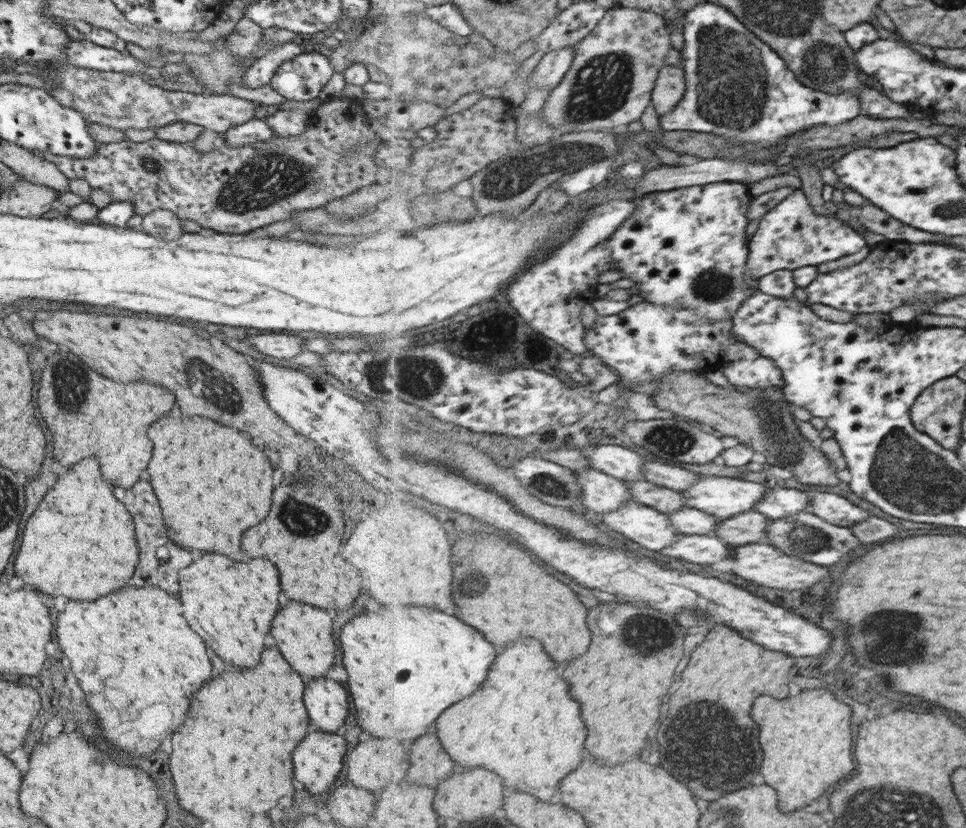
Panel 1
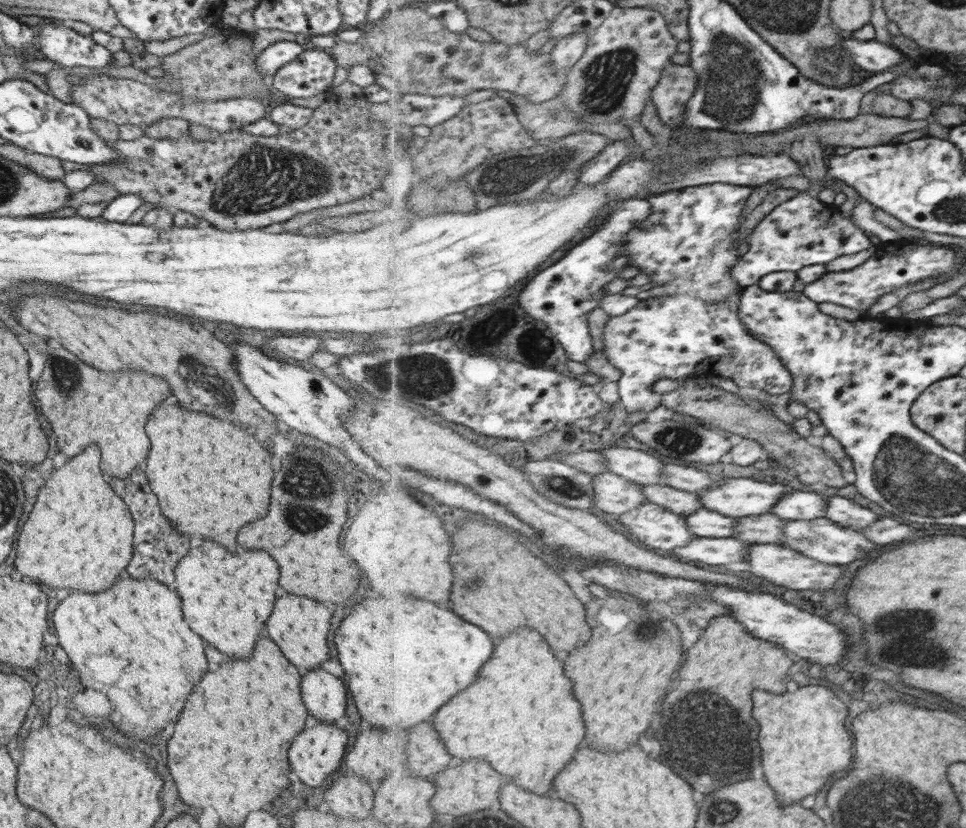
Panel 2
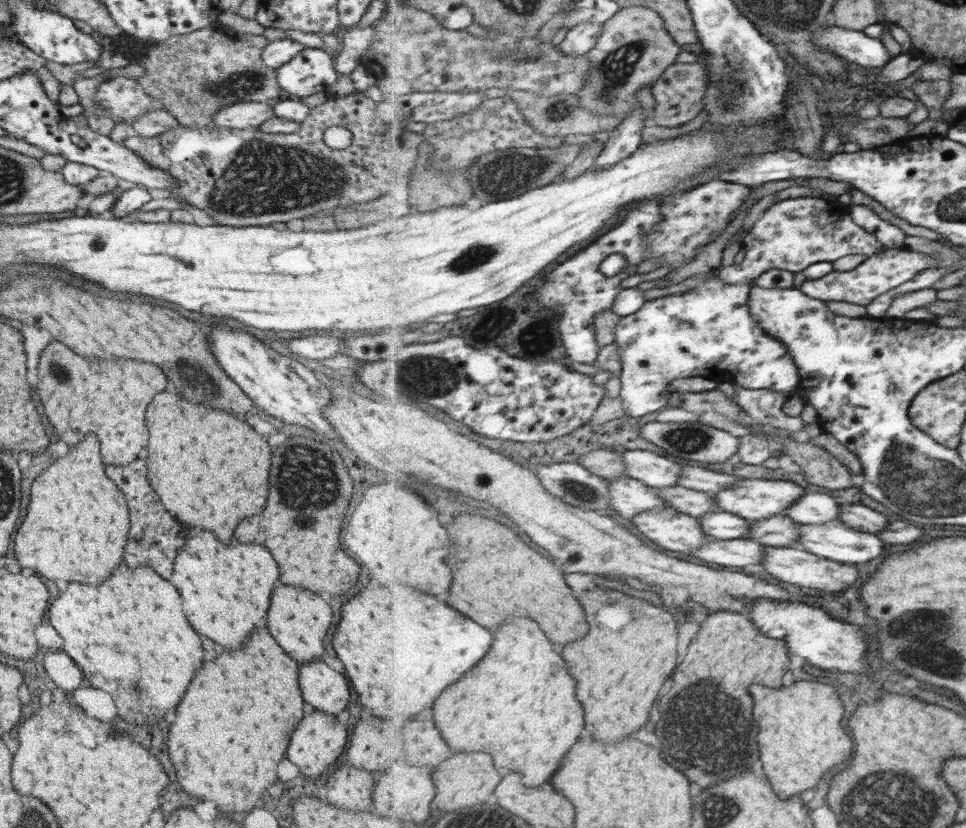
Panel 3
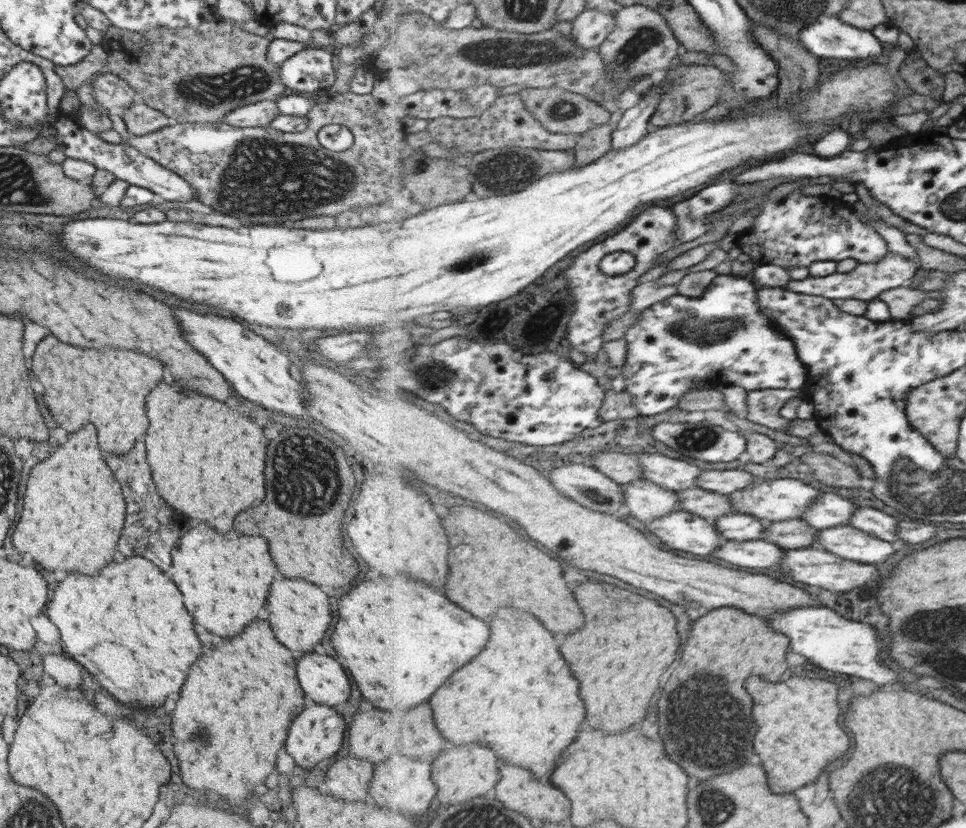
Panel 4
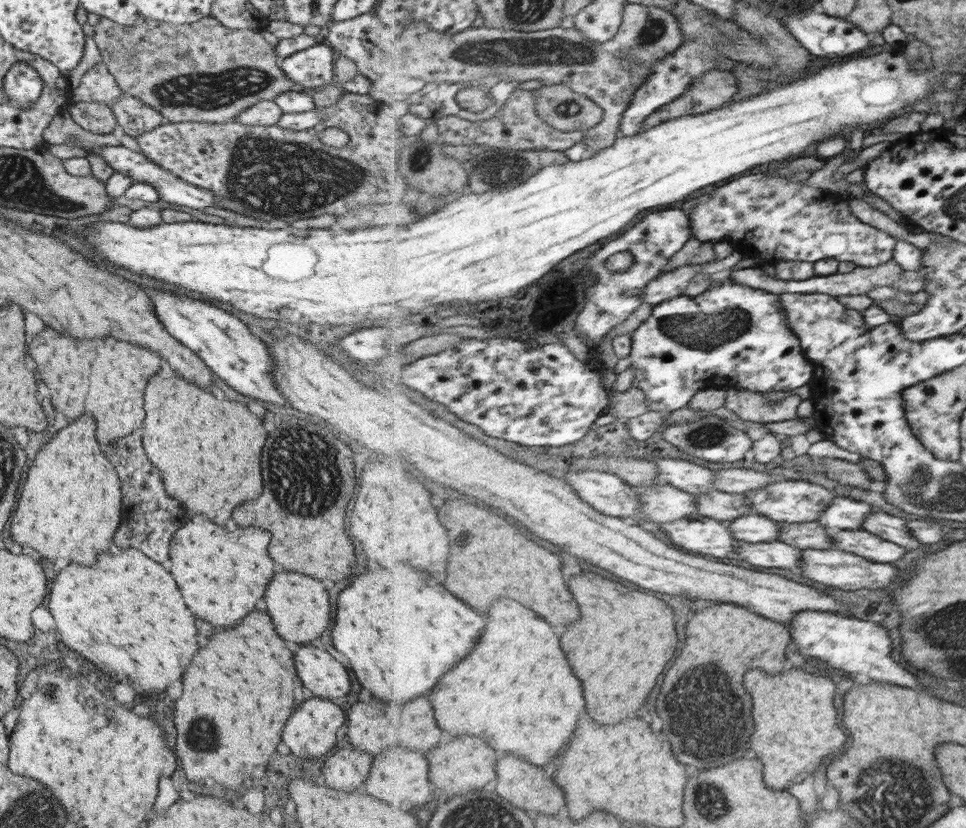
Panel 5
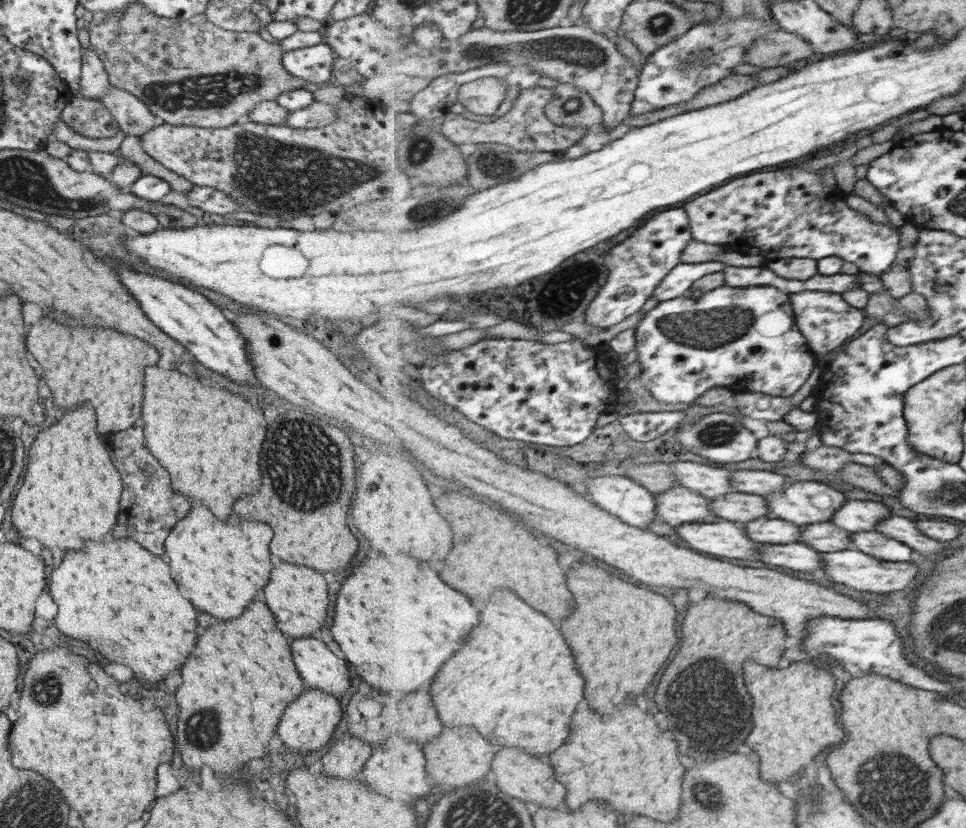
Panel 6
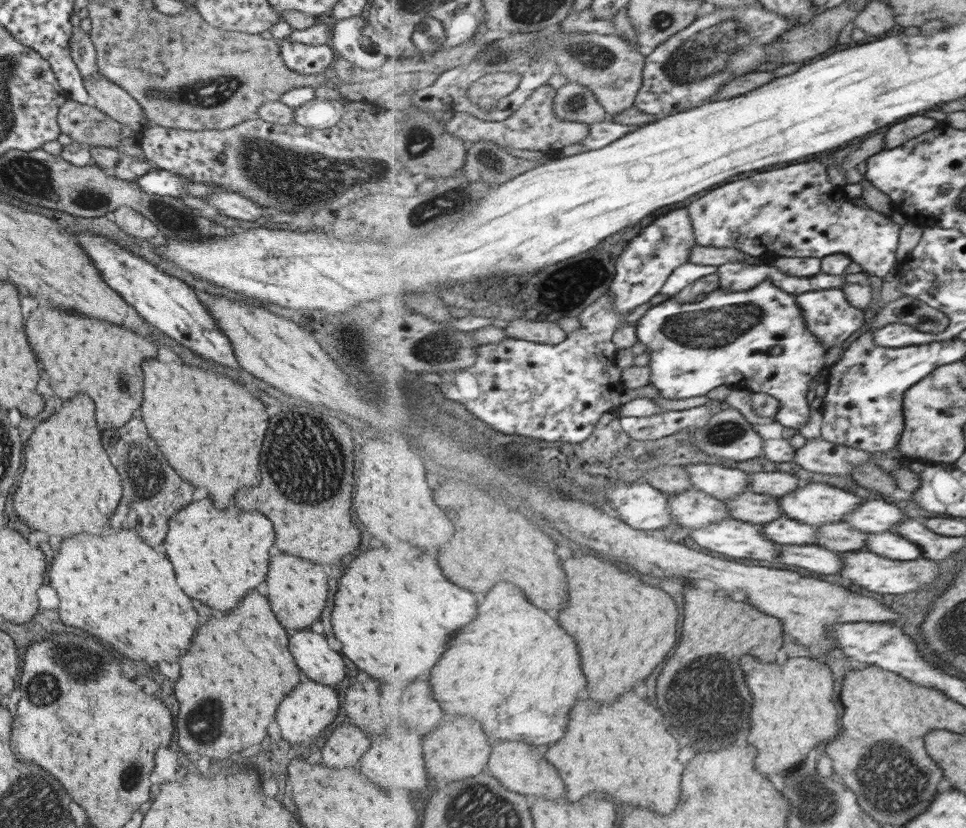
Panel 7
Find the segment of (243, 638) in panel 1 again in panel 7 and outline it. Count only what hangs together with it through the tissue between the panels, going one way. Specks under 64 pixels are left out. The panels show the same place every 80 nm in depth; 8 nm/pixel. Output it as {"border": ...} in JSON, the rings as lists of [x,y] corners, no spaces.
{"border":[[[209,498],[191,502],[175,514],[161,542],[179,588],[189,598],[221,612],[235,608],[249,590],[265,580],[271,544],[273,528],[265,516],[257,512],[239,512],[233,506],[219,512]]]}

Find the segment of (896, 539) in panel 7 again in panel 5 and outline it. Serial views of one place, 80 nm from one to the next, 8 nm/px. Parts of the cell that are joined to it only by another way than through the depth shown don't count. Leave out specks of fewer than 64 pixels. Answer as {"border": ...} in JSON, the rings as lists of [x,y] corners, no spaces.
{"border":[[[865,528],[840,529],[832,531],[831,535],[834,535],[837,549],[858,554],[873,562],[897,562],[907,552],[904,546],[885,540]]]}

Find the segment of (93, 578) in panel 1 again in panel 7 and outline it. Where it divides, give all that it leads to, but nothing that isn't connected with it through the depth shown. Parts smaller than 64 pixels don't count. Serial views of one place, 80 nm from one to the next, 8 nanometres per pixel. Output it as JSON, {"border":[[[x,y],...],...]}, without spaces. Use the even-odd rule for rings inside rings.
{"border":[[[79,394],[63,402],[59,412],[35,426],[23,450],[23,472],[13,494],[15,516],[31,530],[43,530],[47,536],[57,536],[59,540],[79,532],[99,536],[103,524],[111,518],[118,505],[122,486],[118,472],[109,464],[101,446],[91,398]],[[67,424],[77,426],[67,428]]]}

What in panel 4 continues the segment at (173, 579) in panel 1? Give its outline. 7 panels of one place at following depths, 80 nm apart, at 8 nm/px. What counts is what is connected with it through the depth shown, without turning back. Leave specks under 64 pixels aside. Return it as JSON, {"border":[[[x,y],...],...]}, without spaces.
{"border":[[[141,440],[135,442],[135,446],[129,454],[109,456],[107,464],[109,464],[112,475],[121,487],[126,510],[121,536],[117,542],[117,550],[123,556],[131,556],[131,552],[137,556],[143,556],[143,558],[151,560],[159,570],[165,570],[171,564],[169,552],[177,544],[177,538],[185,532],[181,528],[187,526],[187,522],[183,522],[181,514],[175,514],[157,496],[155,486],[153,486],[151,476],[149,476],[149,466],[145,462],[145,448],[143,448]]]}

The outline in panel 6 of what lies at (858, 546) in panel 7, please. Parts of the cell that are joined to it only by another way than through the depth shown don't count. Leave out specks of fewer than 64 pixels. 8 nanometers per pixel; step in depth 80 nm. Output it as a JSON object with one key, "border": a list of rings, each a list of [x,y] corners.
{"border":[[[831,520],[806,525],[798,541],[821,553],[832,553],[852,548],[851,535]]]}

